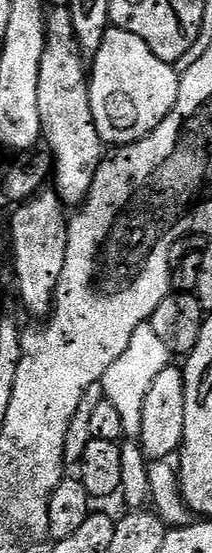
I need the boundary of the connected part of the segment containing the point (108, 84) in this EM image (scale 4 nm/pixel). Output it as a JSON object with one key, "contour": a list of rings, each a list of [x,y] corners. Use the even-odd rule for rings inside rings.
{"contour":[[[109,26],[106,38],[102,40],[102,49],[98,49],[96,58],[90,63],[90,109],[94,113],[94,125],[98,125],[98,133],[105,144],[127,145],[146,138],[174,109],[178,101],[180,76],[173,64],[162,61],[150,53],[150,45],[142,41],[142,37],[134,37],[134,33],[126,33],[126,29]]]}

